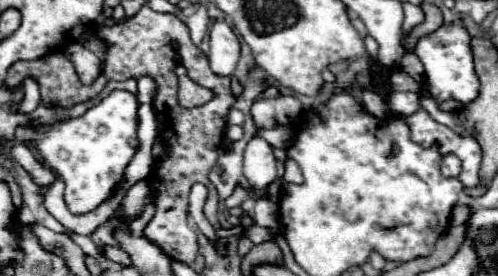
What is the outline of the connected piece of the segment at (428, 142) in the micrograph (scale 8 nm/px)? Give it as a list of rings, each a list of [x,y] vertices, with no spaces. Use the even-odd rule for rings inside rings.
[[[424,108],[416,110],[412,116],[406,118],[410,128],[412,142],[420,144],[422,148],[440,148],[440,154],[456,154],[462,160],[462,172],[458,180],[464,186],[478,184],[478,170],[482,162],[482,148],[472,134],[458,134],[452,128],[436,122]]]

